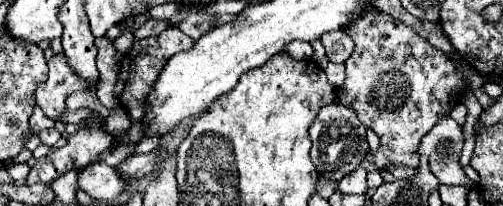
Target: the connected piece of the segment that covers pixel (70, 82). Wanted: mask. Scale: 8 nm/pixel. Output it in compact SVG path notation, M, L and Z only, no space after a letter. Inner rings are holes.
M64 52L54 54L48 60L48 68L50 68L48 78L36 90L36 104L44 110L48 118L58 120L66 110L64 100L72 92L92 88L92 84L72 74L72 66L68 66L68 58L64 58Z

